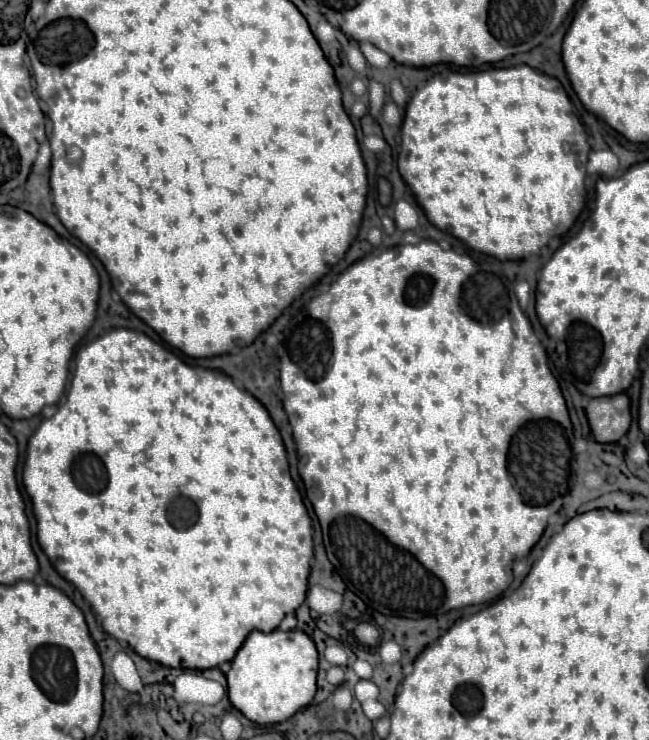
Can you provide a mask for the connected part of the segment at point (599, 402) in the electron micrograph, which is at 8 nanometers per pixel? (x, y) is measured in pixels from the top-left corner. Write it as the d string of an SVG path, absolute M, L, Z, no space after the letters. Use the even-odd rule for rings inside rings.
M626 393L614 397L596 397L588 403L586 417L598 443L618 443L630 427L630 399Z

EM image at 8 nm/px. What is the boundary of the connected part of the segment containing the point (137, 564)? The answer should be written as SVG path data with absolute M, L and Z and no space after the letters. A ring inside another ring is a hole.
M114 329L76 353L76 371L66 393L66 403L28 439L22 483L32 499L38 545L52 567L92 605L108 635L126 641L148 661L198 671L230 663L250 631L274 631L284 615L296 611L306 599L312 559L310 517L290 477L286 449L268 411L248 391L238 389L224 373L186 365L140 331Z

